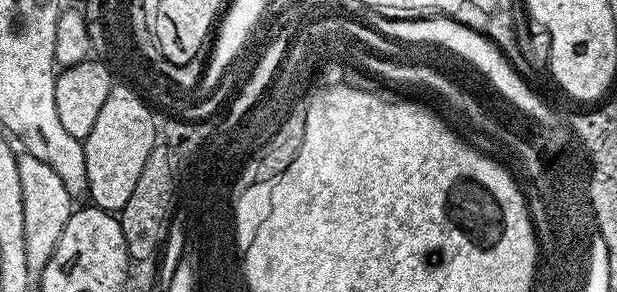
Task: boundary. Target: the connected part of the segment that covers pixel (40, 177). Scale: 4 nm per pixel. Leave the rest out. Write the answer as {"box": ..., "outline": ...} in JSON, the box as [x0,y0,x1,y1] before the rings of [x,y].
{"box":[16,153,74,275],"outline":[[[17,153],[16,168],[22,194],[22,228],[26,238],[26,268],[29,275],[39,275],[46,264],[50,252],[54,252],[54,244],[58,244],[58,236],[62,236],[62,228],[66,228],[66,220],[70,220],[74,209],[74,196],[66,192],[58,174],[50,168],[50,164],[42,164],[38,156]]]}

